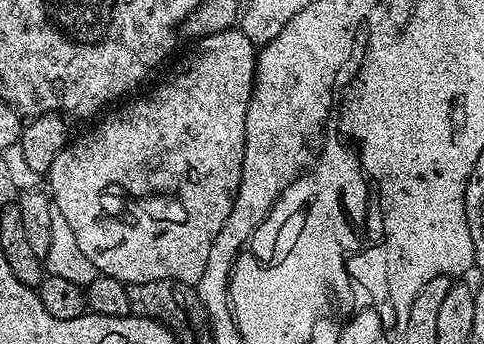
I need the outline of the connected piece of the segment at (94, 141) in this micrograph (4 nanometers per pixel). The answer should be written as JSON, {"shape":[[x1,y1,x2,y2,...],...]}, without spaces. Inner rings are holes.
{"shape":[[233,27,209,37,201,37,195,45,196,50,177,67,176,73,170,74,161,85,154,86,145,97,137,96,135,99,125,100,123,104,116,107,121,109,113,108,105,112,95,122,97,125,89,133,82,134,76,142,73,140,65,144,46,174,49,185,47,188,50,190,50,200,55,212,62,214,66,218,66,223,70,223,70,228,74,231,74,239,78,239,78,247,82,247,86,259,94,263,97,274,113,277,128,285,146,283,154,279,181,281,191,286,199,283,206,271,206,263,210,259,210,247,214,247,214,239,218,239,218,231,222,231,234,207,234,199,240,186,246,135,246,111,252,98,252,84,256,78,258,49,240,27]]}

